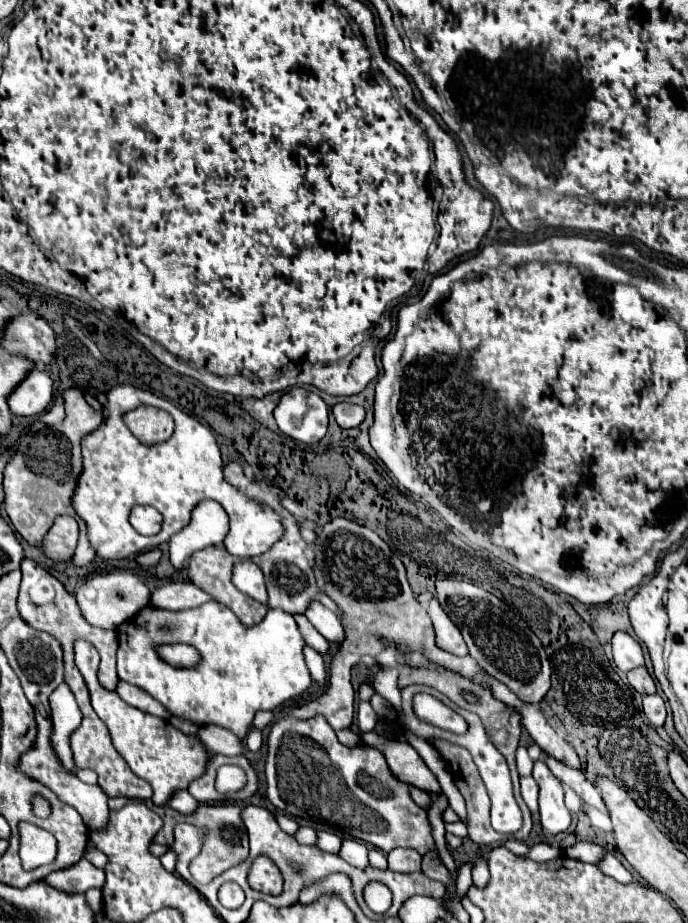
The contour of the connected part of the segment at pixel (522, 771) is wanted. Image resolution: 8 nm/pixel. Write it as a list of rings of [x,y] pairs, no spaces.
[[[521,745],[517,749],[517,769],[519,769],[519,775],[525,777],[525,775],[531,775],[531,769],[533,769],[533,761],[531,757],[527,755],[527,749]]]

